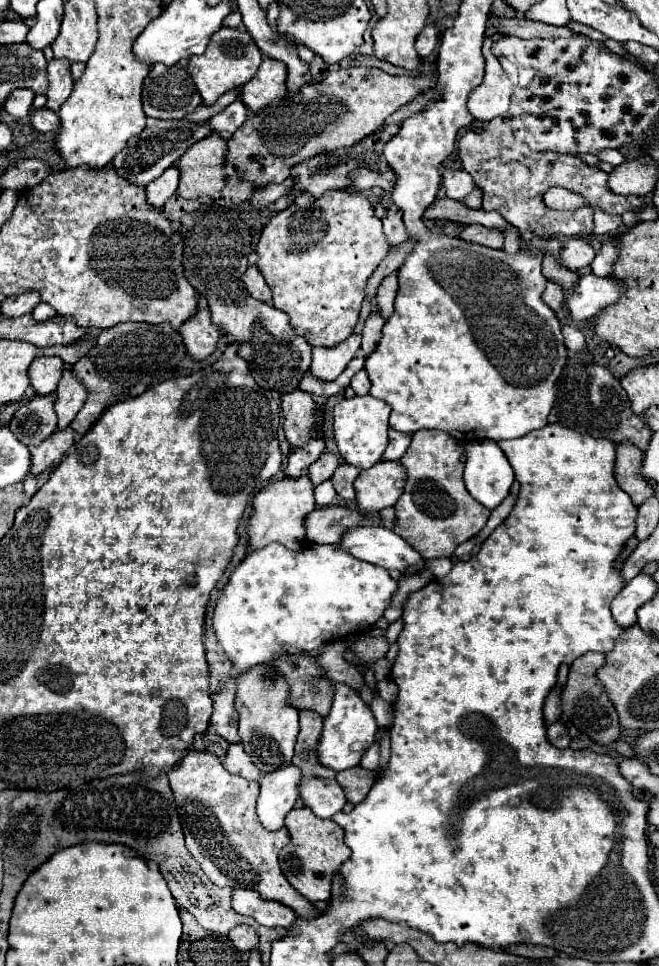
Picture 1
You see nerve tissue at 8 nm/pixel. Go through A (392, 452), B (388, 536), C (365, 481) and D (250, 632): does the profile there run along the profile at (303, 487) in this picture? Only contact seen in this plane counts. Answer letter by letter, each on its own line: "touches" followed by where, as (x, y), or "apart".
A: apart
B: apart
C: apart
D: touches (282, 544)

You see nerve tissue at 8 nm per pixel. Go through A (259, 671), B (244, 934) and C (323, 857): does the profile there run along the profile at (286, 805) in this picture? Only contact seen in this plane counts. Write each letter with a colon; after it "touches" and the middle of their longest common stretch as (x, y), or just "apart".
A: touches (277, 769)
B: apart
C: touches (285, 816)

